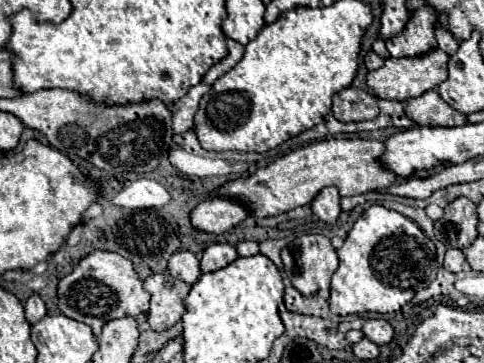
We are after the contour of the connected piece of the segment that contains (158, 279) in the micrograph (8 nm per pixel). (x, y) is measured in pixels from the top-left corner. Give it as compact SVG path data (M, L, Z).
M153 274L143 280L143 288L151 294L147 322L151 330L163 332L177 324L183 316L183 300L191 286L169 274Z

